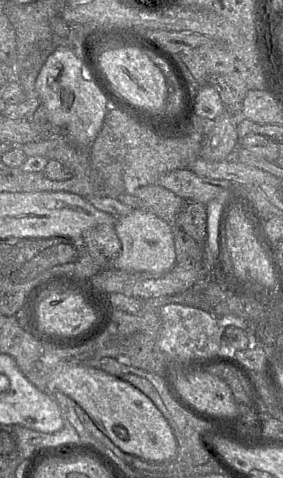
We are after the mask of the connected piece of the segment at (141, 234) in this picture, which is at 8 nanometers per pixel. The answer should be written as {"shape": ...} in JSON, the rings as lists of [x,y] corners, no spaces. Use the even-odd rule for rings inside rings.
{"shape":[[[136,208],[130,214],[116,217],[115,231],[121,242],[121,251],[113,260],[112,267],[122,271],[164,273],[176,263],[174,227],[154,213]]]}

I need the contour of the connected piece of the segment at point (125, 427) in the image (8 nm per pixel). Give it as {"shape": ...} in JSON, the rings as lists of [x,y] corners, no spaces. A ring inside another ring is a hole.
{"shape":[[[83,365],[55,368],[47,380],[46,391],[43,392],[61,392],[71,398],[88,414],[97,428],[127,454],[144,460],[162,462],[171,461],[178,452],[176,437],[162,413],[140,390],[118,377]]]}

